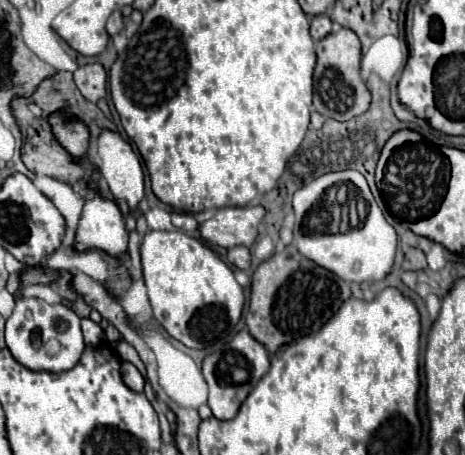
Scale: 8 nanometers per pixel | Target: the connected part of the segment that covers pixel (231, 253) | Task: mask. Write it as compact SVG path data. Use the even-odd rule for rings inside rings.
M232 247L228 249L228 263L238 267L238 269L248 269L250 267L250 251L248 247Z

